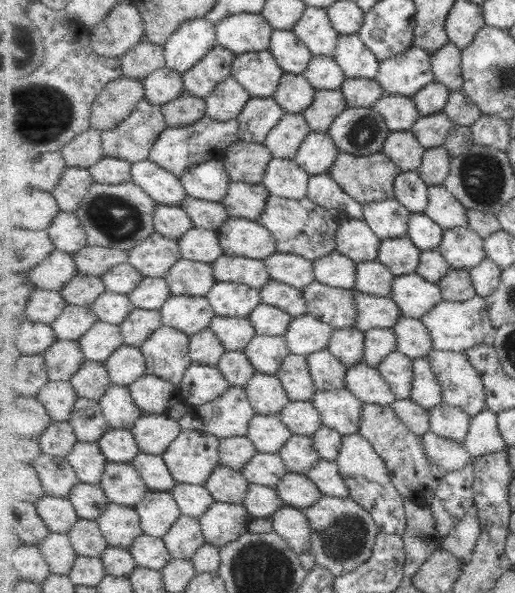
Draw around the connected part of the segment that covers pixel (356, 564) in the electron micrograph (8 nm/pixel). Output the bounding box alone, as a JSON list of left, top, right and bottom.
[303,495,380,577]

